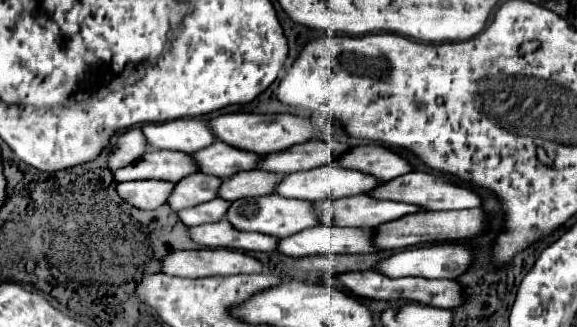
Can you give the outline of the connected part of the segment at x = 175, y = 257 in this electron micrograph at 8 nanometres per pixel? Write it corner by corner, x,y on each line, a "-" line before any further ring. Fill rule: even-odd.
198,249
170,253
162,265
162,271
178,277
214,277
238,273
262,273
264,265
242,251

